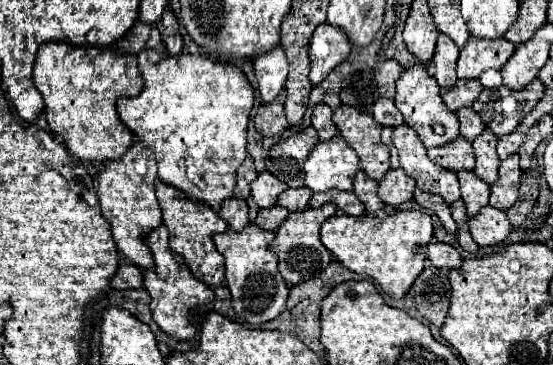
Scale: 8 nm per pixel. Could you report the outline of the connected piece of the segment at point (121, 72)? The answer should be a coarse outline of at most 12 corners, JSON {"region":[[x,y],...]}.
{"region":[[48,42],[34,84],[82,162],[134,144],[116,114],[142,92],[136,56]]}

